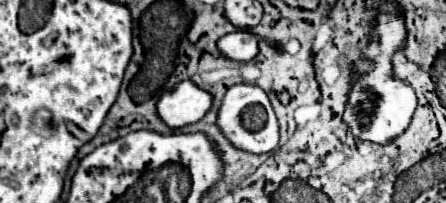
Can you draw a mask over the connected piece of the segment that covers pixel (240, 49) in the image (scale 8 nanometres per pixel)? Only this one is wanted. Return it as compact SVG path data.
M235 31L235 33L229 33L225 37L219 39L219 51L229 57L229 59L235 59L235 61L251 61L257 53L259 53L259 37L253 35L251 31Z

